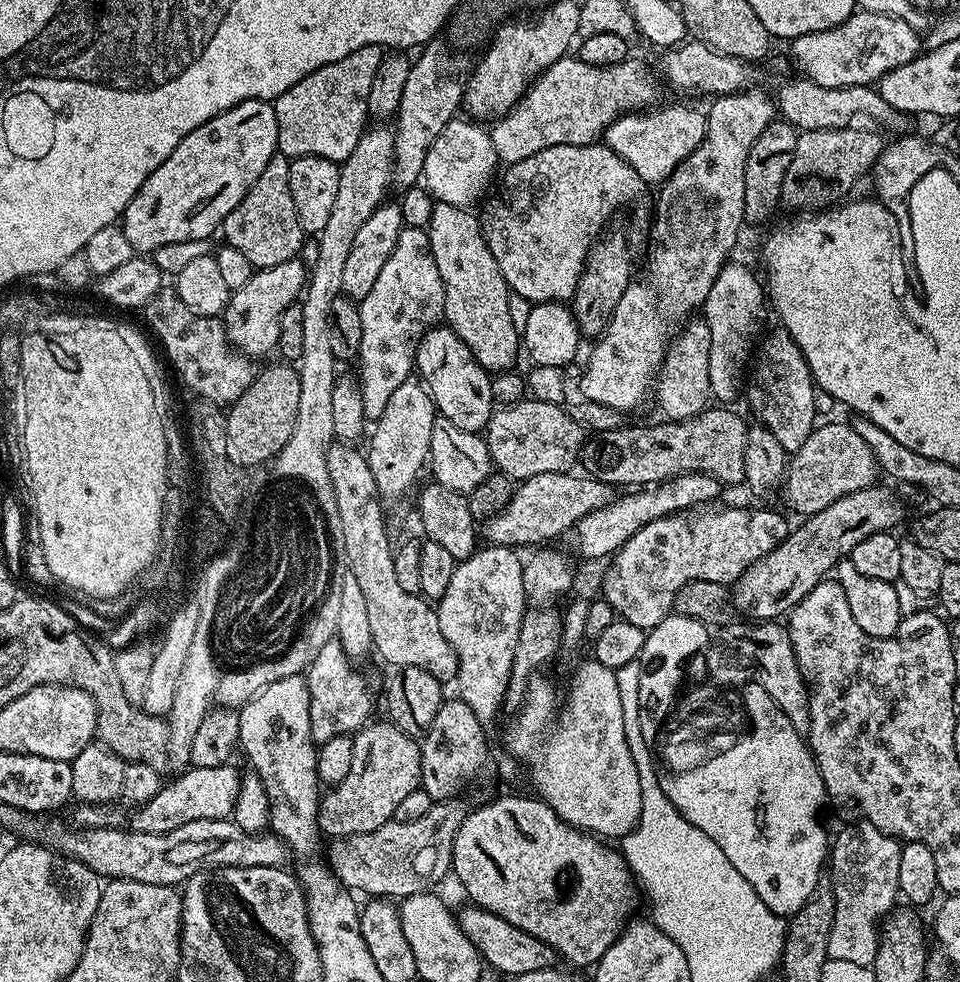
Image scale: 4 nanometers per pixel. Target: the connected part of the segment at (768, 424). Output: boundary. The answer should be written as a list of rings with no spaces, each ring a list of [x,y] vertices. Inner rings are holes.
[[[776,326],[776,329],[770,332],[761,339],[754,353],[746,400],[748,396],[753,410],[756,411],[756,420],[778,438],[788,454],[794,454],[802,446],[802,442],[810,438],[817,423],[818,415],[814,404],[817,387],[806,358],[798,350],[788,331],[783,326]]]

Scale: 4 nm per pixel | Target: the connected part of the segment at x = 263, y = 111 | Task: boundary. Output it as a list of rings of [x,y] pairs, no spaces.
[[[247,100],[198,126],[142,182],[138,194],[126,206],[122,217],[122,227],[129,240],[133,253],[136,254],[153,254],[160,247],[169,246],[171,243],[186,242],[187,240],[209,239],[217,235],[218,229],[223,225],[226,214],[242,202],[246,190],[254,186],[254,181],[258,179],[258,174],[266,170],[266,162],[277,155],[278,149],[278,122],[276,121],[275,107],[267,100]]]

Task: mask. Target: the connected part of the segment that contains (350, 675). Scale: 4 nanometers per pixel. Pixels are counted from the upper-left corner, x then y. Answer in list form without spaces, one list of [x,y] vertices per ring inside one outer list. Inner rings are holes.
[[[340,642],[329,643],[325,652],[312,672],[310,690],[310,730],[317,745],[325,744],[330,738],[352,734],[357,731],[358,723],[369,719],[368,711],[372,708],[372,692],[368,684],[356,673],[357,666],[343,650]]]

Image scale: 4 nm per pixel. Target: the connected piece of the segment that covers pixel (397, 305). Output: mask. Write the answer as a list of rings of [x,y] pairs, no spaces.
[[[405,227],[398,234],[398,246],[394,254],[382,266],[370,294],[359,301],[362,314],[362,346],[358,357],[360,364],[360,389],[364,419],[374,422],[382,418],[386,402],[402,382],[406,382],[416,367],[416,345],[430,326],[436,326],[444,318],[444,287],[442,274],[434,263],[428,233],[424,228]]]

